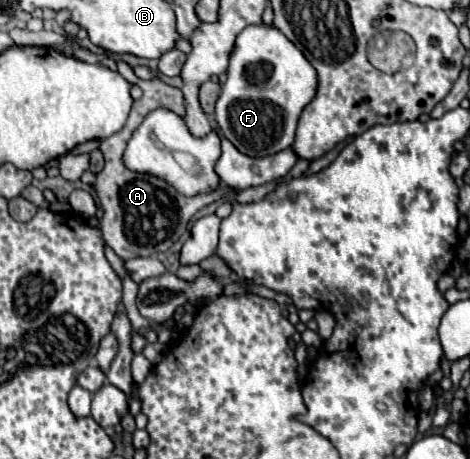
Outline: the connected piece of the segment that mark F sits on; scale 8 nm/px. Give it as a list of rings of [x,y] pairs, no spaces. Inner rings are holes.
[[[251,25],[237,35],[229,77],[215,103],[215,121],[227,141],[249,157],[275,155],[295,141],[303,107],[315,97],[317,73],[305,55],[275,27]]]

